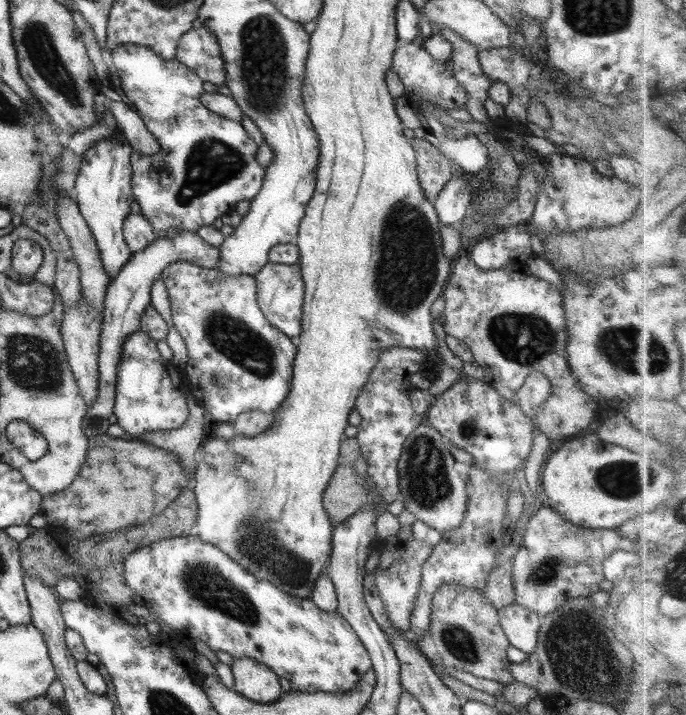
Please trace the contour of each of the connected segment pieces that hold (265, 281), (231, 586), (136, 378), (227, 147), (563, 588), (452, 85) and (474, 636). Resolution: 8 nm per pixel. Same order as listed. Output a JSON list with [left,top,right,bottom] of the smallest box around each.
[[254,262,305,339],[124,534,372,694],[113,329,190,441],[108,45,266,238],[512,508,634,617],[392,41,468,110],[416,583,515,685]]

